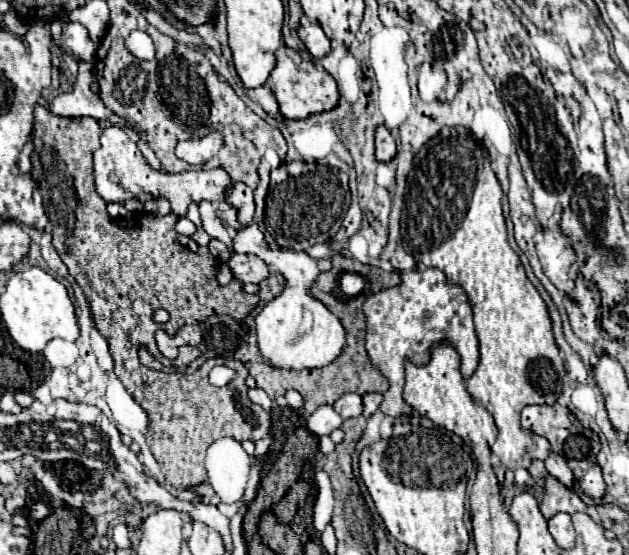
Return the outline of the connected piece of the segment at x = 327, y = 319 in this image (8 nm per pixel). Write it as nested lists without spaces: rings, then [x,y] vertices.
[[[251,223],[247,229],[241,229],[233,237],[233,253],[253,253],[273,265],[283,277],[283,291],[265,303],[265,307],[255,317],[257,327],[257,345],[259,353],[275,369],[283,371],[299,371],[299,369],[315,369],[325,367],[335,361],[345,347],[345,329],[337,315],[333,315],[319,299],[311,295],[311,287],[319,277],[317,261],[307,253],[275,249],[271,251],[263,239],[263,233]]]

